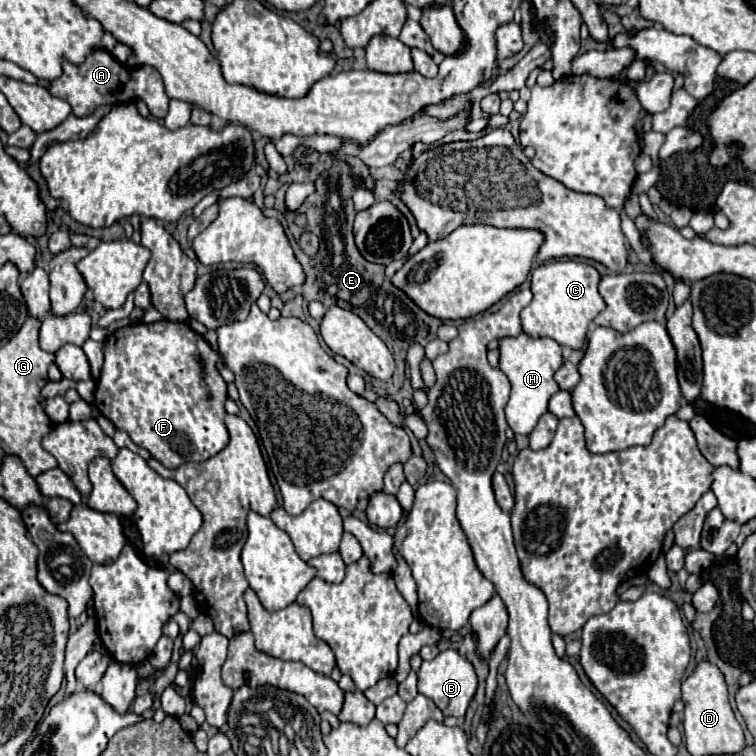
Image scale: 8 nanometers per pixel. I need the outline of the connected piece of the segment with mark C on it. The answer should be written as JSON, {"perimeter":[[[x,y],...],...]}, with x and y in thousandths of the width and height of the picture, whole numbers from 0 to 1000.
{"perimeter":[[[726,345],[708,353],[702,361],[705,398],[689,411],[692,438],[702,446],[729,446],[739,456],[769,462],[779,427],[800,409],[800,398],[790,385],[792,372],[792,358],[769,345]]]}

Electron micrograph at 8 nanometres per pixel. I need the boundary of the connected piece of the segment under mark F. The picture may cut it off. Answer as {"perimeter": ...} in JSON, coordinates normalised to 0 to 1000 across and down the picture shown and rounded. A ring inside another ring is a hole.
{"perimeter":[[[216,422],[197,430],[179,427],[160,433],[139,448],[139,480],[123,536],[221,620],[274,610],[303,583],[295,560],[300,507],[287,480],[295,480],[295,470],[247,427]],[[261,470],[274,475],[274,499],[266,499]],[[261,501],[271,501],[279,528],[271,528],[271,515],[261,509]]]}

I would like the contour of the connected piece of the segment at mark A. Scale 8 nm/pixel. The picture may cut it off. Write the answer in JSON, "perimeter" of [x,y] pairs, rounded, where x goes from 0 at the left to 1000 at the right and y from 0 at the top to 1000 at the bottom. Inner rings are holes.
{"perimeter":[[[126,65],[104,86],[83,83],[83,99],[70,104],[62,118],[70,128],[86,131],[94,139],[99,155],[115,155],[128,142],[136,142],[136,139],[142,139],[142,142],[165,139],[165,136],[176,136],[181,131],[192,134],[192,139],[197,142],[197,147],[205,155],[218,155],[221,142],[224,142],[224,128],[218,123],[216,104],[210,102],[210,97],[205,91],[200,91],[197,86],[187,86],[184,91],[168,91],[168,86],[157,83],[139,65]]]}

